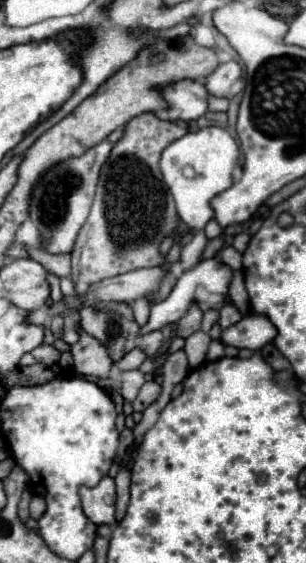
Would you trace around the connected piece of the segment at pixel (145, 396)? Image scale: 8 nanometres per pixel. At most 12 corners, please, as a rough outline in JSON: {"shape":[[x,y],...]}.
{"shape":[[144,382],[132,402],[136,412],[144,412],[158,396],[160,384]]}

